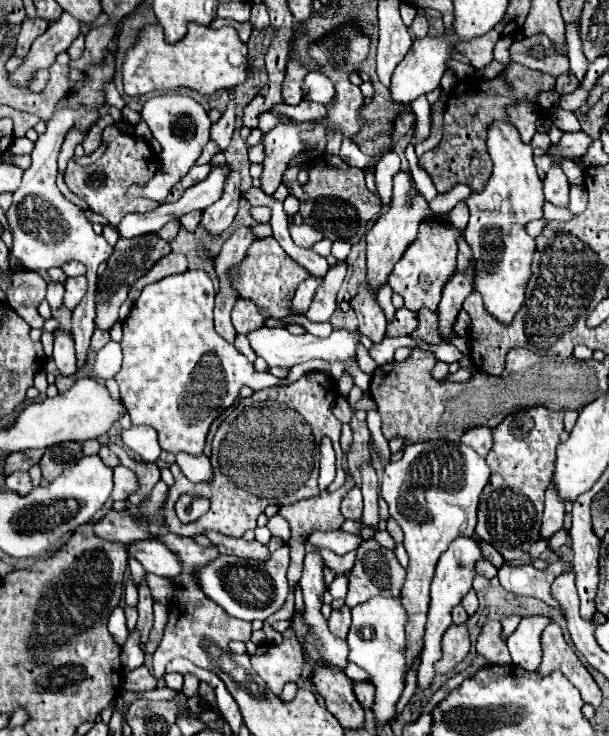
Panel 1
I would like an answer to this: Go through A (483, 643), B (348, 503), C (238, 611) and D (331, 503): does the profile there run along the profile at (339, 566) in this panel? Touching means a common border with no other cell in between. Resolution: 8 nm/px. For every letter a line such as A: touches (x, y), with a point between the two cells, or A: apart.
A: apart
B: apart
C: apart
D: touches (304, 547)

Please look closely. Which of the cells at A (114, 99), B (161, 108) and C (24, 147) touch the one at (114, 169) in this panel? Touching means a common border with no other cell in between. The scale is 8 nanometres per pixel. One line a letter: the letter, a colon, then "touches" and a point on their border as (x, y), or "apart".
A: apart
B: touches (144, 184)
C: apart

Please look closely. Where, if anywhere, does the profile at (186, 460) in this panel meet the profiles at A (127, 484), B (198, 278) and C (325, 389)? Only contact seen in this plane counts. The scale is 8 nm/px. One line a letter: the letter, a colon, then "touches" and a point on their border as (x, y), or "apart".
A: apart
B: touches (189, 453)
C: touches (194, 481)

